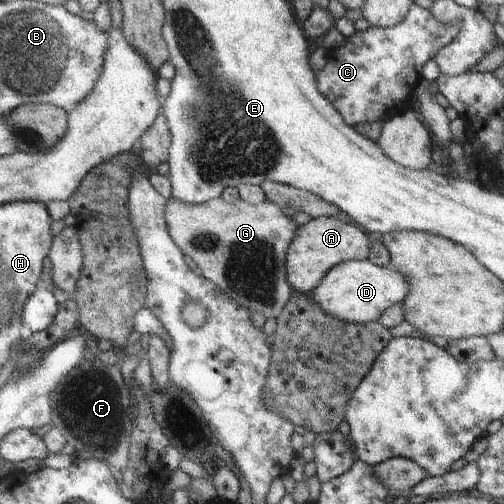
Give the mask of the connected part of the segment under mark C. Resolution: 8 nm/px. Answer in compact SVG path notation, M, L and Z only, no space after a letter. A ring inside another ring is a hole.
M413 2L410 10L406 13L404 20L401 20L393 27L368 27L363 31L355 31L350 37L346 37L344 44L330 48L326 53L326 65L321 71L317 71L317 84L320 92L332 100L334 108L340 112L344 120L353 127L359 122L372 122L379 118L384 121L396 113L406 110L411 98L416 92L419 83L422 82L422 66L435 58L435 54L450 44L460 32L461 24L458 21L453 23L440 22L430 9L420 7Z

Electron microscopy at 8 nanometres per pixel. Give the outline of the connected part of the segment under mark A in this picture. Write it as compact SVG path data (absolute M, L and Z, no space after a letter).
M316 217L299 226L286 253L286 276L294 292L310 294L322 277L337 264L349 260L366 260L373 237L354 222L344 218Z

